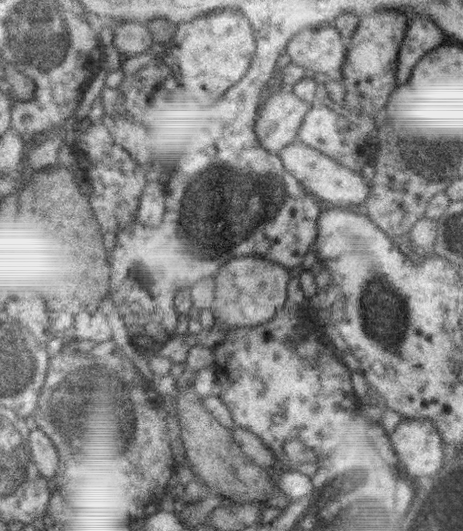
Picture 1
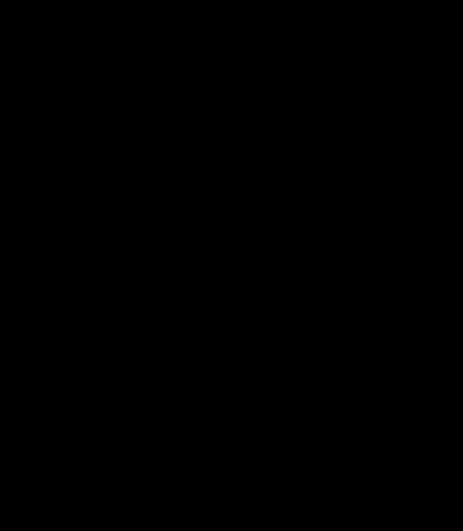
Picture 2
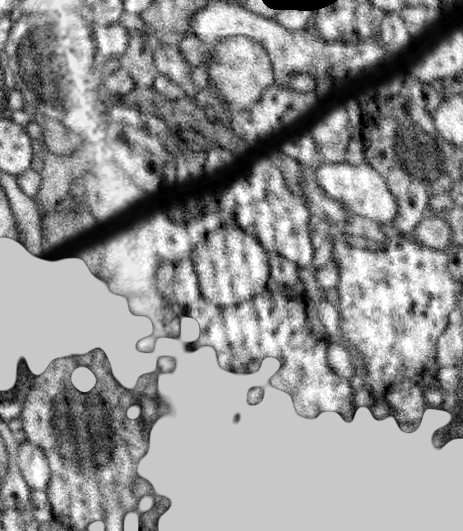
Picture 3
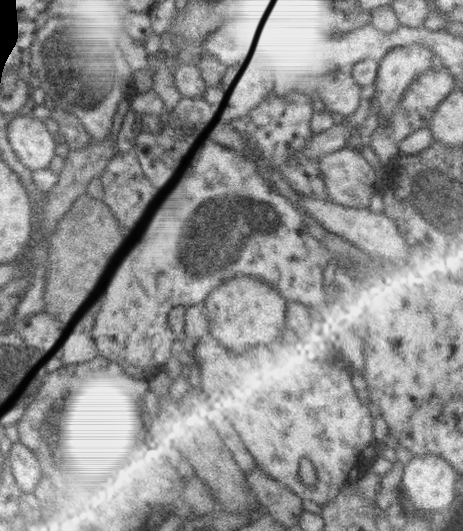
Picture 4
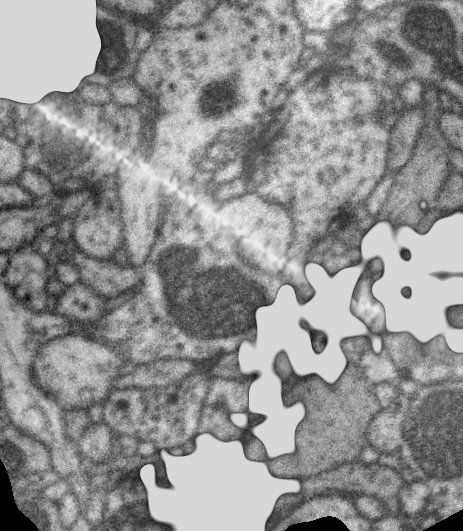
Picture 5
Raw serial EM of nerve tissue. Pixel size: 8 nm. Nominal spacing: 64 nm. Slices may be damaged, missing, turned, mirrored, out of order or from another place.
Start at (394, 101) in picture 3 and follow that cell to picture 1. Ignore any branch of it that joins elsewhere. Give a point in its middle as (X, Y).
(420, 153)

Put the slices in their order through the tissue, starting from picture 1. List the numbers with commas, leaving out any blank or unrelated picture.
1, 5, 4, 3

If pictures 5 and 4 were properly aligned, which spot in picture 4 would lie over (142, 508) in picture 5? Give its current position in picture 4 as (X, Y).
(103, 87)

